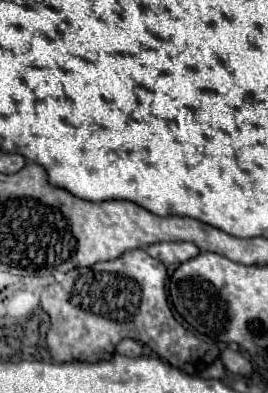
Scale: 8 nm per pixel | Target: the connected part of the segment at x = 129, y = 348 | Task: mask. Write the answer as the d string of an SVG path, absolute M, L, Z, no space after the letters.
M131 338L123 340L116 348L116 353L123 354L123 356L129 356L129 358L137 358L137 356L141 356L141 352L143 352L143 346L141 346L139 342L131 340Z

